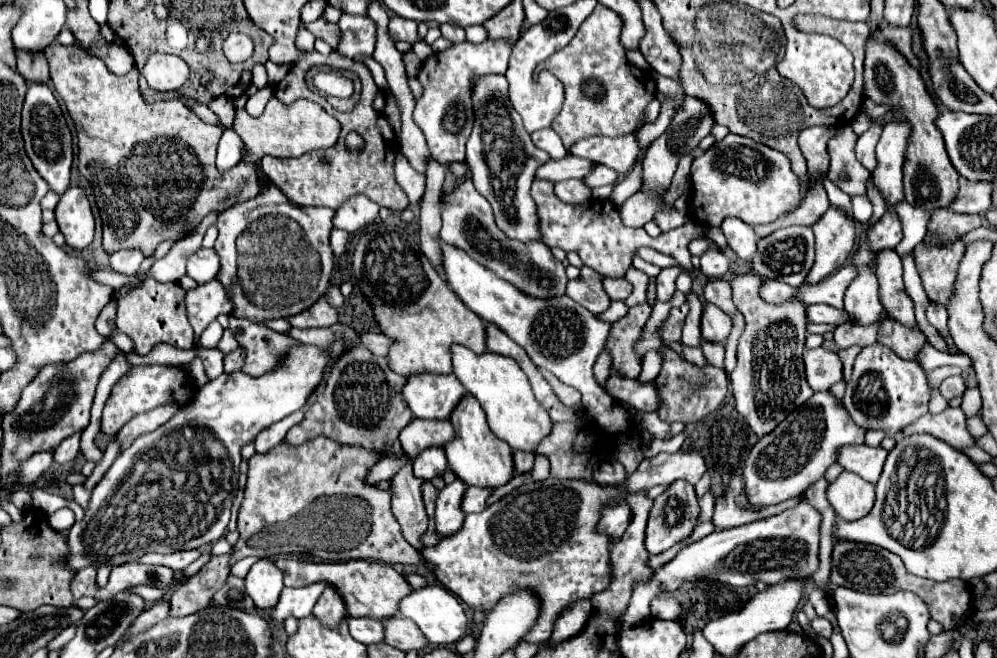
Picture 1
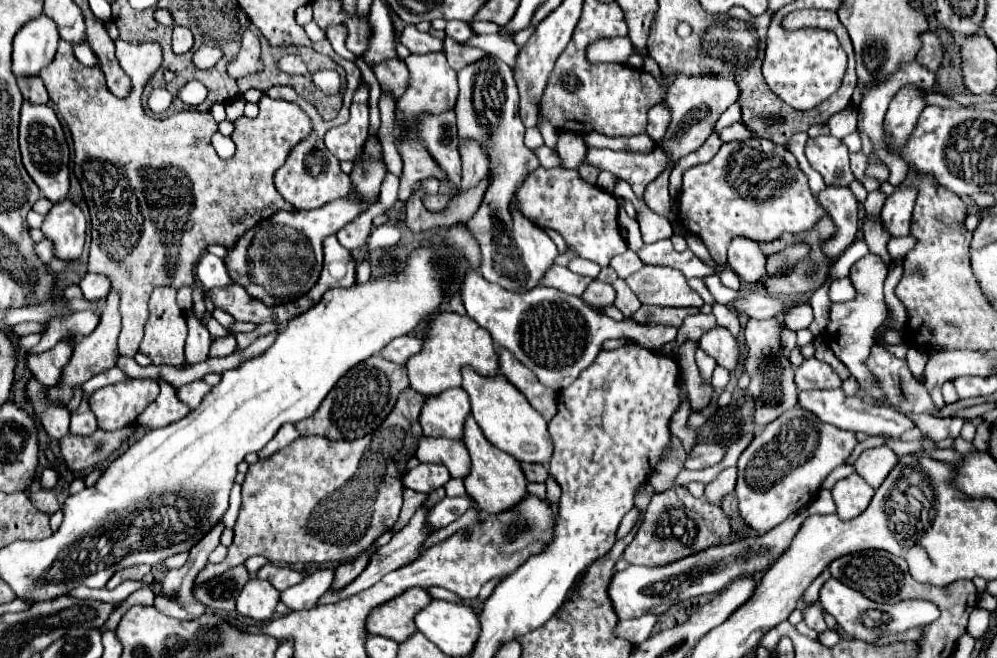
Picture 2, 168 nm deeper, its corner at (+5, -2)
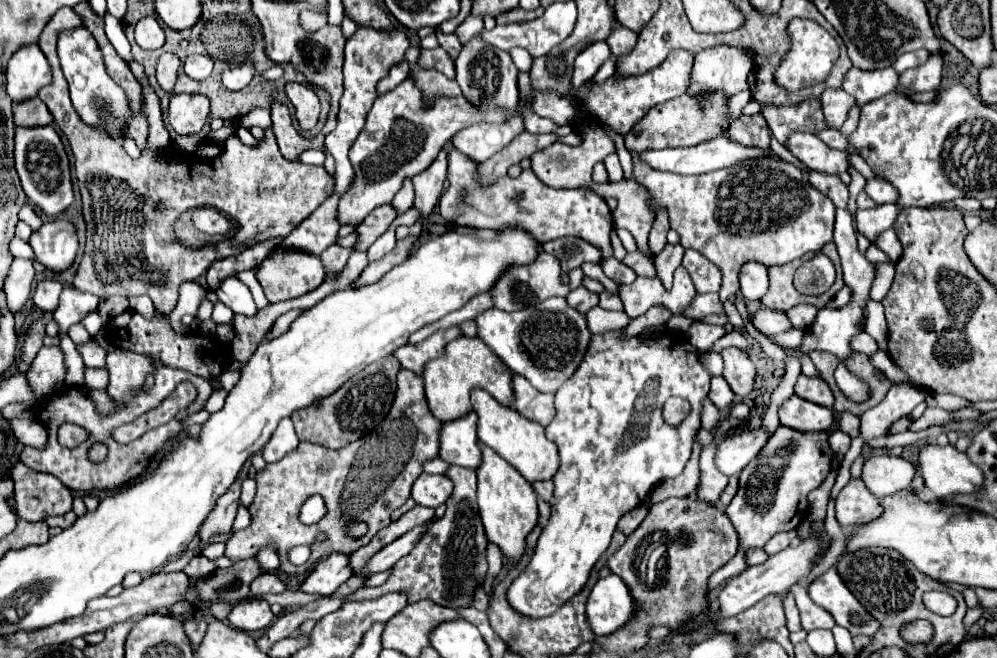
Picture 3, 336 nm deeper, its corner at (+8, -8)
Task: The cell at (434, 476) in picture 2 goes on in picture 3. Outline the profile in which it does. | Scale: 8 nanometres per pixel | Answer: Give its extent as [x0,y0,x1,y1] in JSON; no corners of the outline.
[411,474,453,508]

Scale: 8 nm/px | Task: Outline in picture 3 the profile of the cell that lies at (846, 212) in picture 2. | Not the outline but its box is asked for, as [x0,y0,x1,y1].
[809,172,849,208]

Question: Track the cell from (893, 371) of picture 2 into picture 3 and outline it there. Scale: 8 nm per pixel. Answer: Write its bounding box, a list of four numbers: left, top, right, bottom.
[865,300,887,352]

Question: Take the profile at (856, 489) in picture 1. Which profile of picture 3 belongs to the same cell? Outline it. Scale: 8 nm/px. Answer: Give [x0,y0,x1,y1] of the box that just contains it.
[835,478,881,528]

